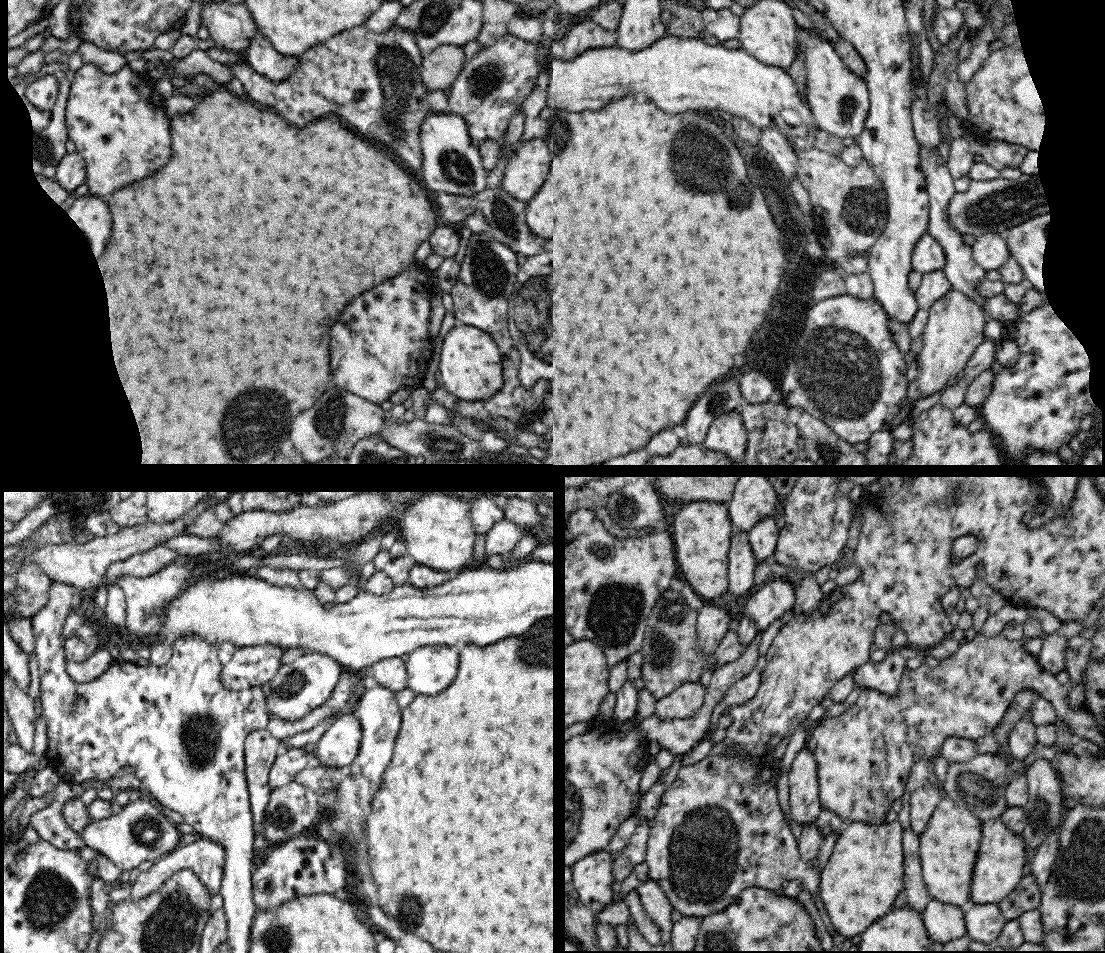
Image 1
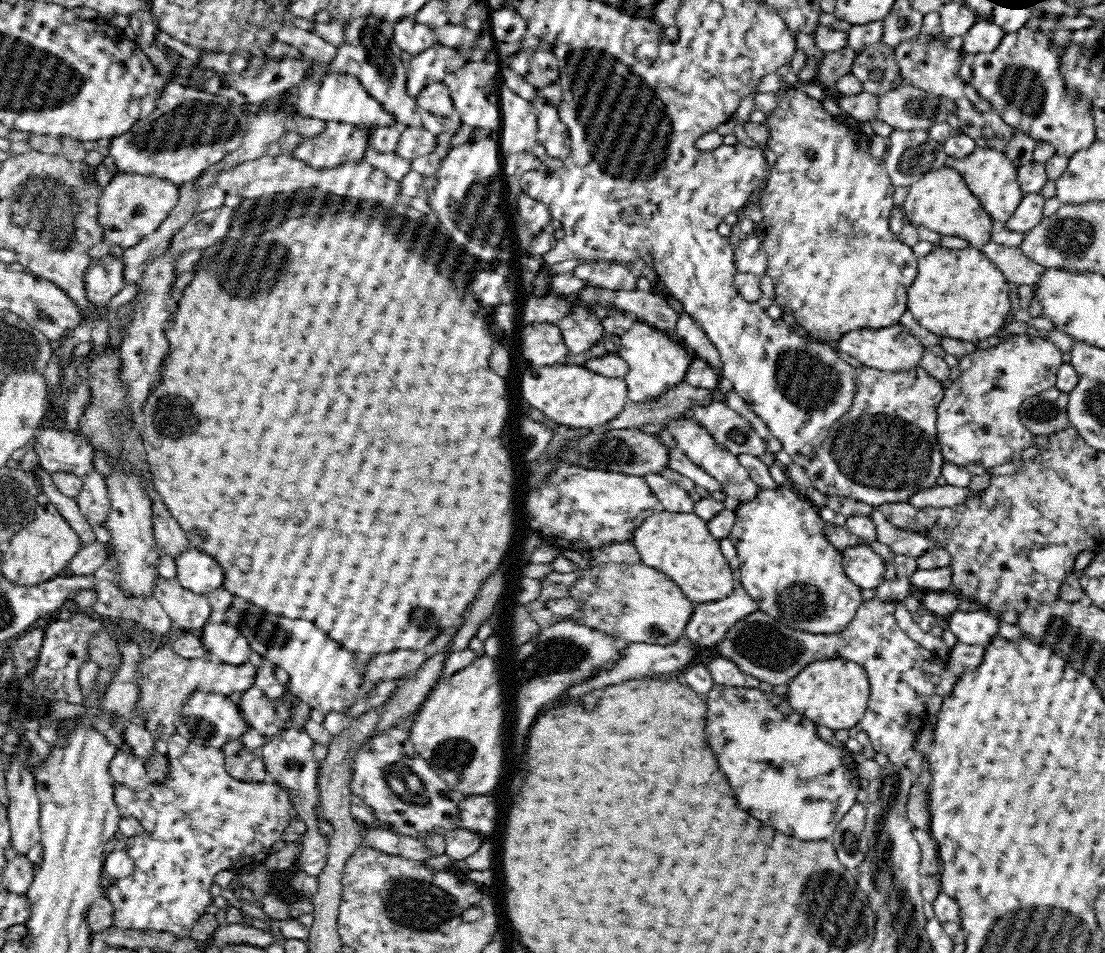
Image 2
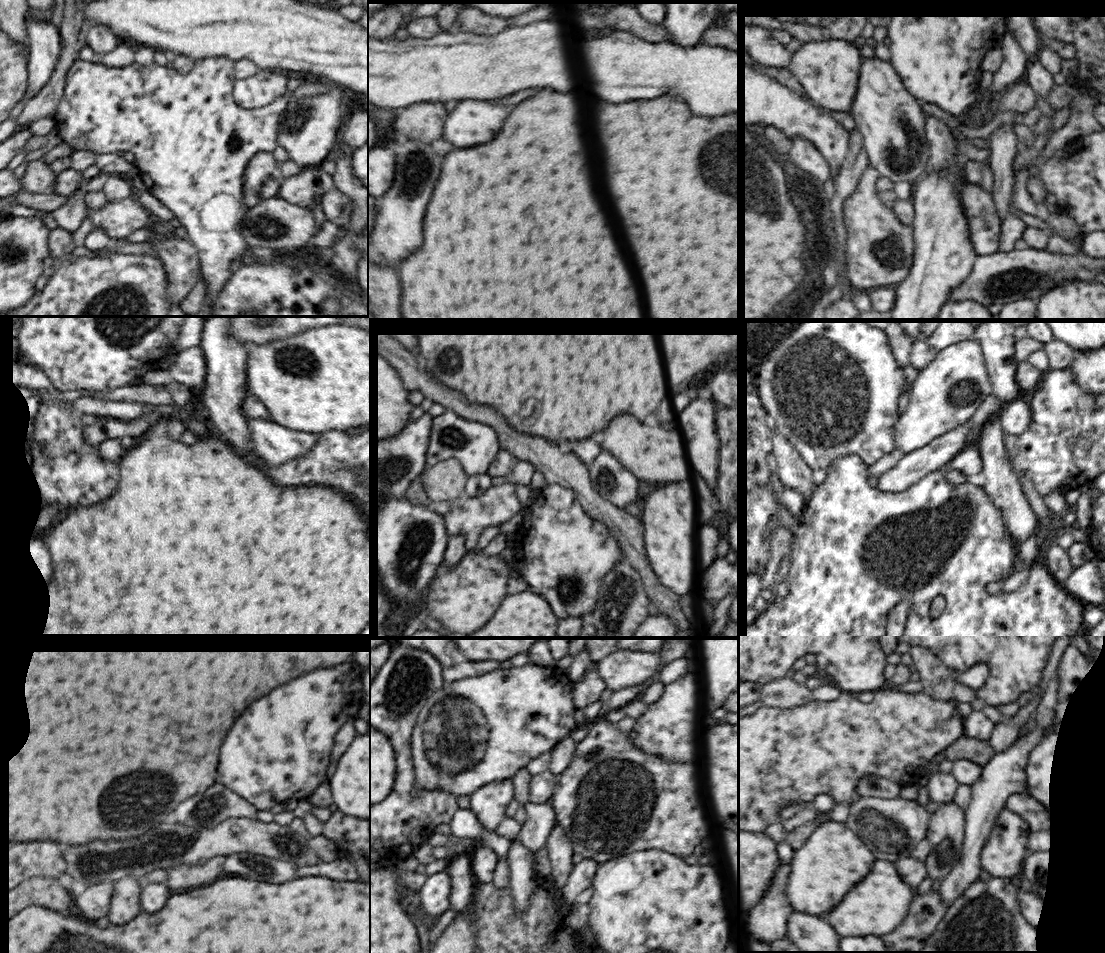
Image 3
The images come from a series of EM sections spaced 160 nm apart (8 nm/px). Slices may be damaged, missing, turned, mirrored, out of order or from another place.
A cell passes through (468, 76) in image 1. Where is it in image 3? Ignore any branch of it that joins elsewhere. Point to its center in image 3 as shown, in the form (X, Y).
(499, 505)

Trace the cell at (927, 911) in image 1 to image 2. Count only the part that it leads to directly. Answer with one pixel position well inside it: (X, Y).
(1029, 213)

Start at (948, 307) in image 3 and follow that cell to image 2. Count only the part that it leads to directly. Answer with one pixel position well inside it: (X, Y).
(439, 65)

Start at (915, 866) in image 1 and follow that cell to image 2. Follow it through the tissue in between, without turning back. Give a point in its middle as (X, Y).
(1017, 269)

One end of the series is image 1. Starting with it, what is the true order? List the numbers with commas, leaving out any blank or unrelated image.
1, 3, 2

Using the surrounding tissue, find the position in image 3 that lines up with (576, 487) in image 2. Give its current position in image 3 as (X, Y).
(577, 544)

